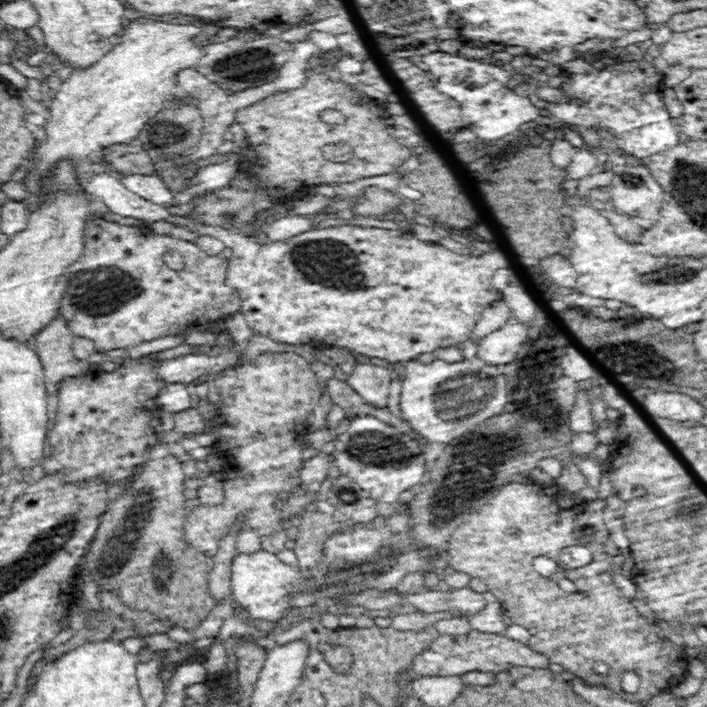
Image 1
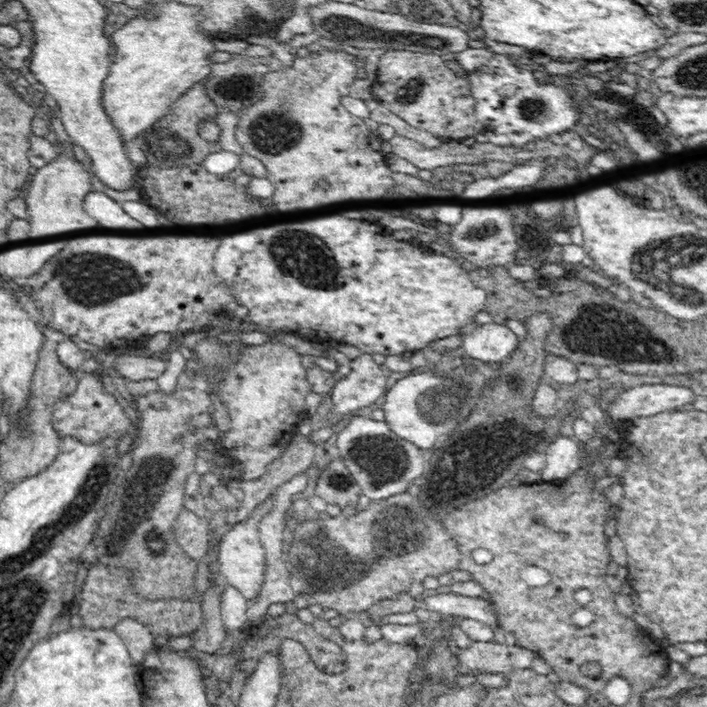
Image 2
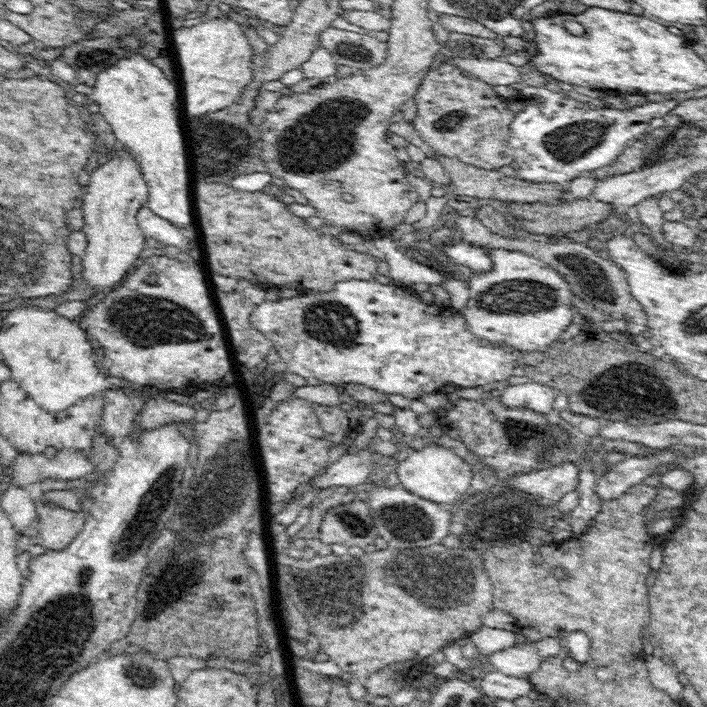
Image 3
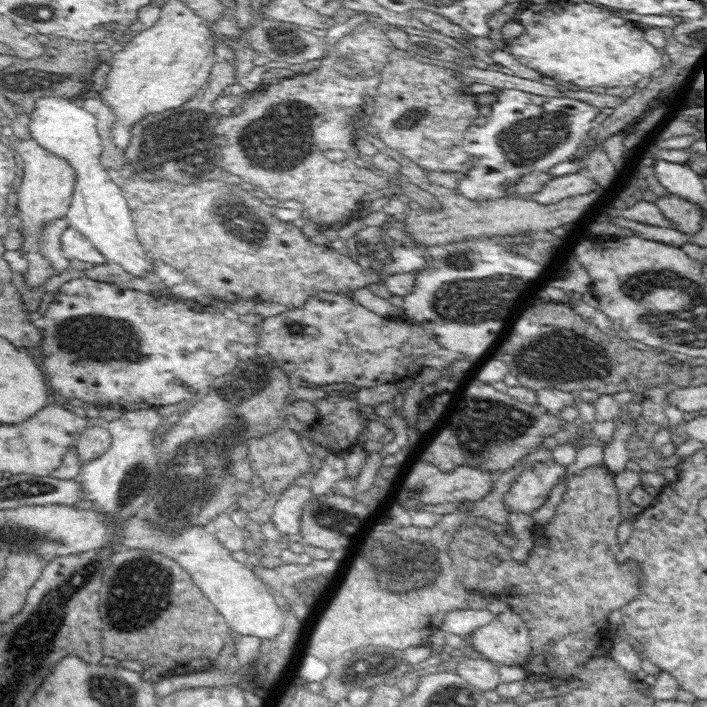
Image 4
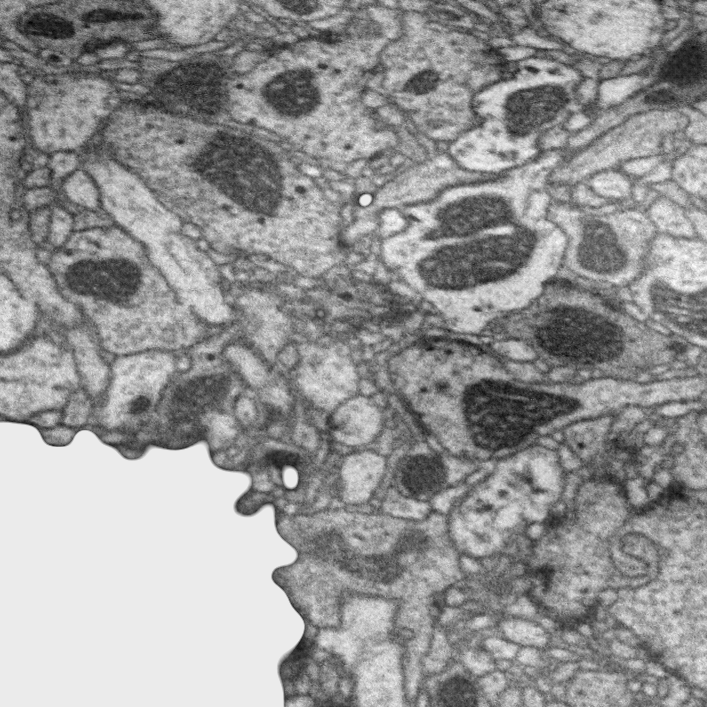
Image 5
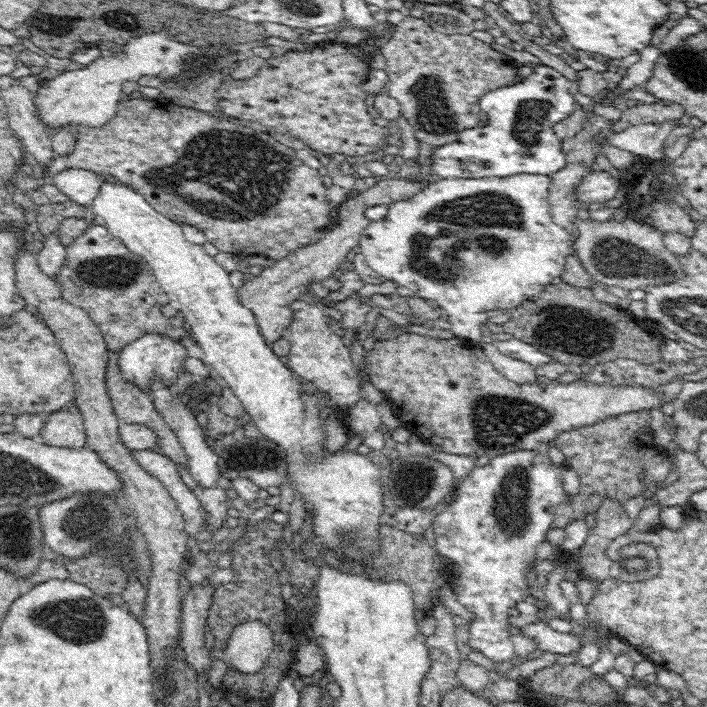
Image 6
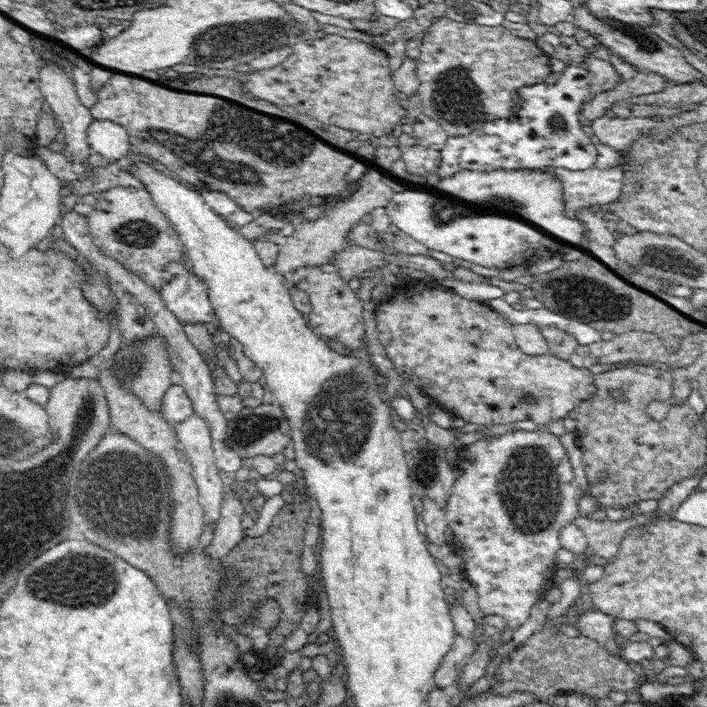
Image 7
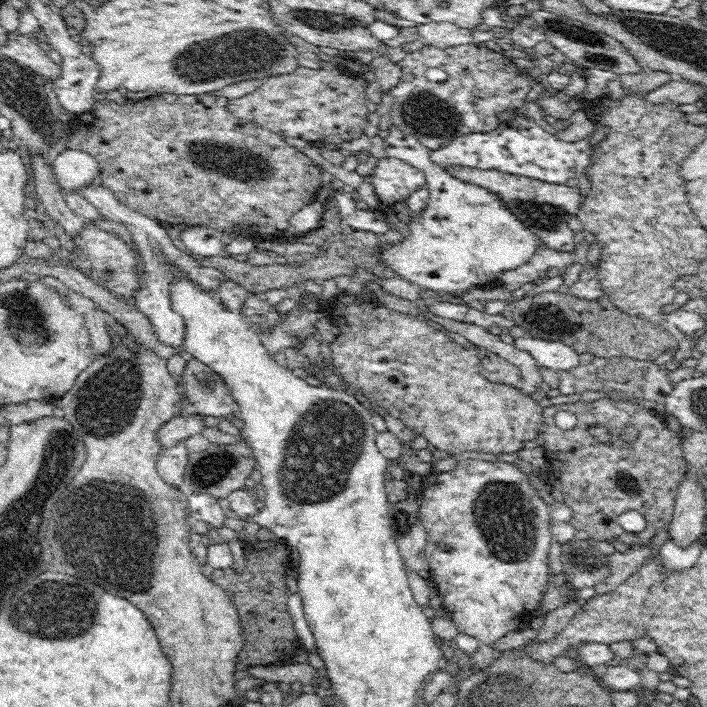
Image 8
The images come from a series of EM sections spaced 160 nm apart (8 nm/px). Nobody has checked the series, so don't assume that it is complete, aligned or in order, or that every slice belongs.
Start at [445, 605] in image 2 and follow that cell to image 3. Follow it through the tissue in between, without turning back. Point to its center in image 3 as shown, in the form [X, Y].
[522, 661]

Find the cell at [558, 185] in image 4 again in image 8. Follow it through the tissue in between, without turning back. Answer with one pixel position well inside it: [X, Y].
[467, 237]

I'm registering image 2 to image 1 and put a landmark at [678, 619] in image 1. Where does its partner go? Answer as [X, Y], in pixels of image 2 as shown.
[670, 620]

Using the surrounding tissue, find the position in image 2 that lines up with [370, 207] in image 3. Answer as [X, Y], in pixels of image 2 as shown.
[341, 184]

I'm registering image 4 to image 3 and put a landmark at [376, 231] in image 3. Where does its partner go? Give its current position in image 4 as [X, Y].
[337, 231]

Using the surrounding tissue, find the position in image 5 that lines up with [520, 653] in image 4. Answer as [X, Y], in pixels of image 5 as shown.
[521, 629]

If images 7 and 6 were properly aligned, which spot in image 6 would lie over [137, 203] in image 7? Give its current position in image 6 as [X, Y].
[108, 242]

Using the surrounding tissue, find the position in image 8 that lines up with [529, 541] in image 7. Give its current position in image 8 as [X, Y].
[509, 567]

